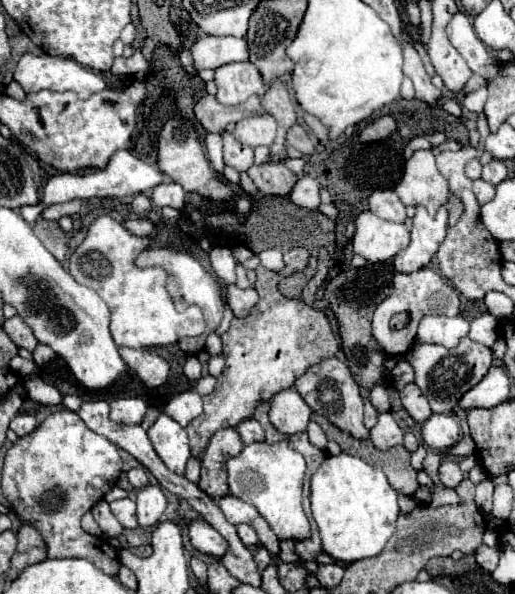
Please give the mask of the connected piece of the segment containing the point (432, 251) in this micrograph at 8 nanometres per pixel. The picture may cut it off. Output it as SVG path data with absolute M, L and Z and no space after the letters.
M423 206L417 208L417 214L413 216L413 228L411 228L411 244L401 250L393 266L401 274L411 274L421 268L425 268L433 256L437 254L441 242L447 234L447 210L441 208L435 216L431 216Z

